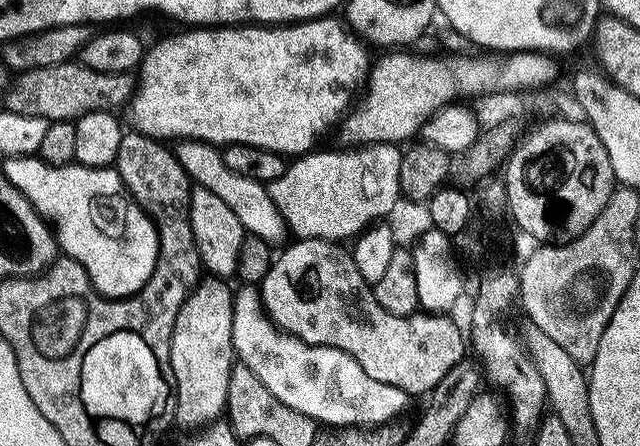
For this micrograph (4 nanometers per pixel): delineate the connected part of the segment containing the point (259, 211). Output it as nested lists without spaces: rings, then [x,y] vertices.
[[[185,139],[176,142],[173,147],[177,161],[181,161],[181,169],[189,173],[192,184],[195,187],[209,189],[209,193],[217,193],[233,213],[237,213],[241,225],[245,225],[248,236],[256,235],[261,240],[278,245],[283,238],[288,238],[289,228],[287,222],[283,220],[283,215],[277,209],[273,201],[268,184],[249,181],[249,177],[240,177],[233,173],[229,165],[225,165],[223,151],[216,147],[214,143],[202,143],[196,139]]]

